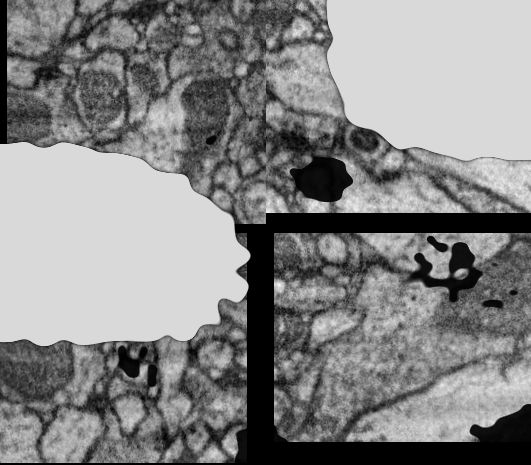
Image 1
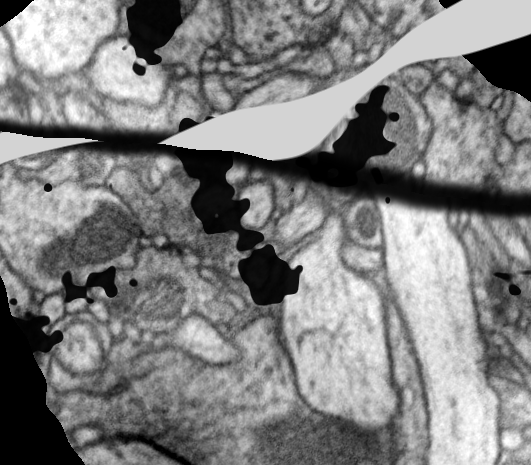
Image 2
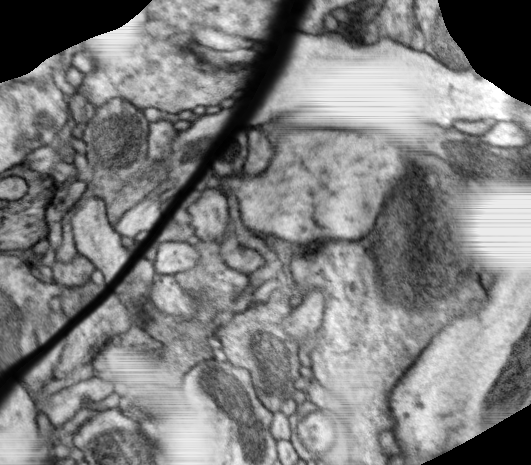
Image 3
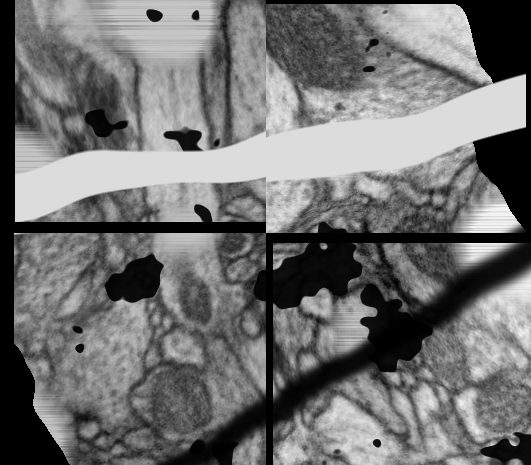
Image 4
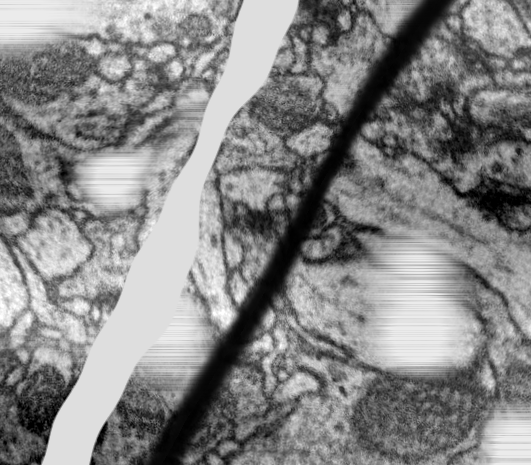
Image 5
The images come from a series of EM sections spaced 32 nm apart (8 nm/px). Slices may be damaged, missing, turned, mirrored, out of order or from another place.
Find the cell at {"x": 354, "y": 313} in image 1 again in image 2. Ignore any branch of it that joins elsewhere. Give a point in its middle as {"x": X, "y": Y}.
{"x": 201, "y": 340}

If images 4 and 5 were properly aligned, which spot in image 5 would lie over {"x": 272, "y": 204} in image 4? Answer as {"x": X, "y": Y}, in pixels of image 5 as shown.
{"x": 312, "y": 292}

